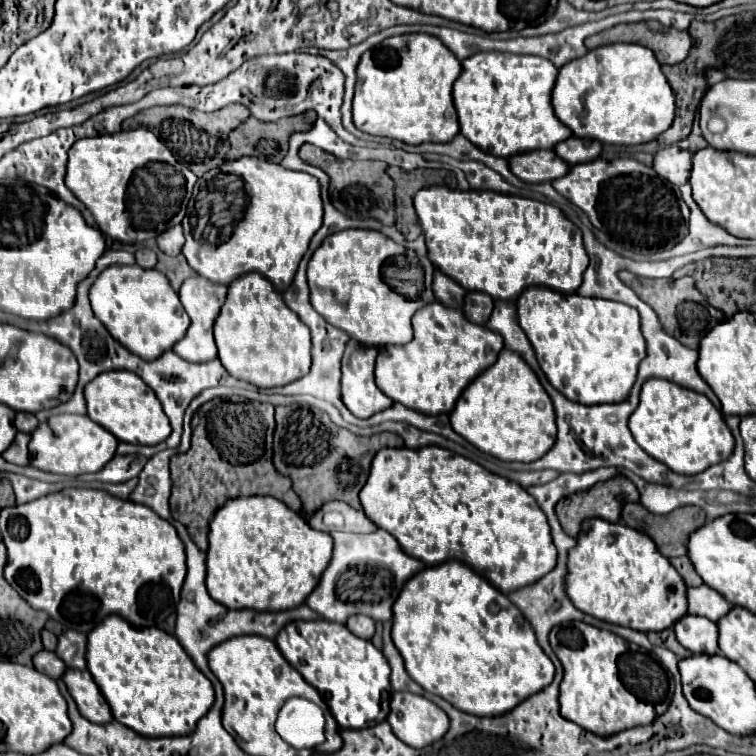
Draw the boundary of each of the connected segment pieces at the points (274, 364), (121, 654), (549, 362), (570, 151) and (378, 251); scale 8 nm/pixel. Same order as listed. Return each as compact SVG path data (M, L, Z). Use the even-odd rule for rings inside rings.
M246 273L230 283L226 303L214 323L218 359L224 369L256 387L282 387L310 369L310 329L298 321L282 295L260 273Z
M118 615L106 617L98 629L88 633L88 671L92 673L96 685L106 697L112 715L118 723L134 729L144 737L164 737L164 735L190 735L196 729L200 717L208 713L214 703L214 687L208 677L194 665L184 647L176 637L168 635L158 627L132 627L126 619Z
M548 287L524 289L516 301L518 323L536 351L548 381L570 401L584 405L620 403L630 395L638 365L646 357L640 315L630 305L564 295Z
M570 137L554 147L554 153L566 161L568 165L578 165L586 161L594 161L600 157L602 145L594 139L580 139L580 137Z
M346 229L326 237L326 241L314 251L308 263L308 285L312 307L330 325L346 331L352 339L370 347L406 345L412 339L412 315L434 301L430 277L426 275L420 259L408 257L402 245L372 229Z

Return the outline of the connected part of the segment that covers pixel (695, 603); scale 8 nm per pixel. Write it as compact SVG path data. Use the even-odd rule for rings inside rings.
M700 585L700 587L690 587L688 593L688 611L692 615L702 615L708 617L710 621L718 623L718 619L722 619L728 611L732 609L732 605L720 597L718 591L714 591L708 585Z

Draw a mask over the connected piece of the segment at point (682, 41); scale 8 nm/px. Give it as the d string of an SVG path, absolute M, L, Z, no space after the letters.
M644 21L644 23L624 23L616 25L612 29L606 29L598 35L592 35L586 39L586 49L592 51L600 45L608 43L638 43L654 51L660 65L676 65L682 63L688 57L688 51L692 47L692 39L688 31L678 29L666 29L658 25L656 21Z

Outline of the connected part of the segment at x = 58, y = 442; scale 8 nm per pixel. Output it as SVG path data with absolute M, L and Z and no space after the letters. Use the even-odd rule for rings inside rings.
M54 415L46 423L40 423L32 433L30 461L34 467L58 475L96 473L114 457L116 445L118 439L98 423L90 421L88 415Z

